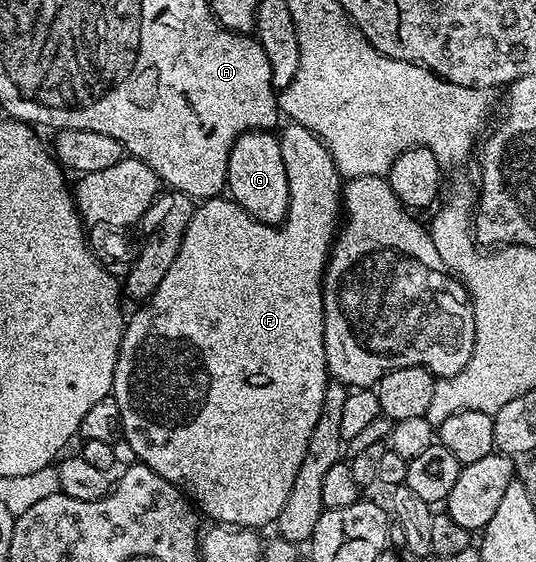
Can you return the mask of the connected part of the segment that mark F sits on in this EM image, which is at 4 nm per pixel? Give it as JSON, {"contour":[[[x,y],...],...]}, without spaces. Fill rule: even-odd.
{"contour":[[[288,122],[283,125],[283,128],[284,132],[279,133],[280,149],[282,150],[282,162],[286,166],[286,178],[290,186],[290,206],[283,223],[278,225],[263,224],[255,220],[245,208],[238,206],[235,200],[225,198],[223,195],[213,196],[211,200],[203,201],[192,213],[190,226],[186,226],[184,241],[174,258],[174,262],[170,262],[170,270],[166,270],[166,278],[162,278],[162,282],[158,282],[158,290],[154,290],[154,294],[137,307],[140,309],[133,316],[131,313],[127,317],[124,325],[124,337],[118,350],[118,362],[114,366],[114,382],[110,393],[118,402],[120,432],[126,442],[130,444],[131,449],[134,450],[139,463],[150,466],[150,470],[154,470],[162,478],[166,478],[171,484],[175,484],[177,488],[183,490],[187,499],[191,500],[193,505],[205,517],[207,517],[206,515],[209,516],[209,521],[218,524],[232,524],[236,528],[250,528],[253,530],[264,530],[267,524],[268,527],[275,525],[282,506],[286,506],[286,498],[290,498],[290,490],[294,486],[294,474],[298,474],[298,466],[302,466],[302,458],[306,458],[306,442],[310,442],[310,433],[314,430],[314,422],[318,422],[318,414],[322,410],[322,398],[326,394],[326,386],[330,383],[328,363],[326,362],[326,346],[324,345],[324,267],[328,265],[330,245],[336,239],[338,225],[342,220],[342,177],[340,171],[336,168],[336,163],[332,161],[330,150],[314,133],[306,130],[306,126]]]}

